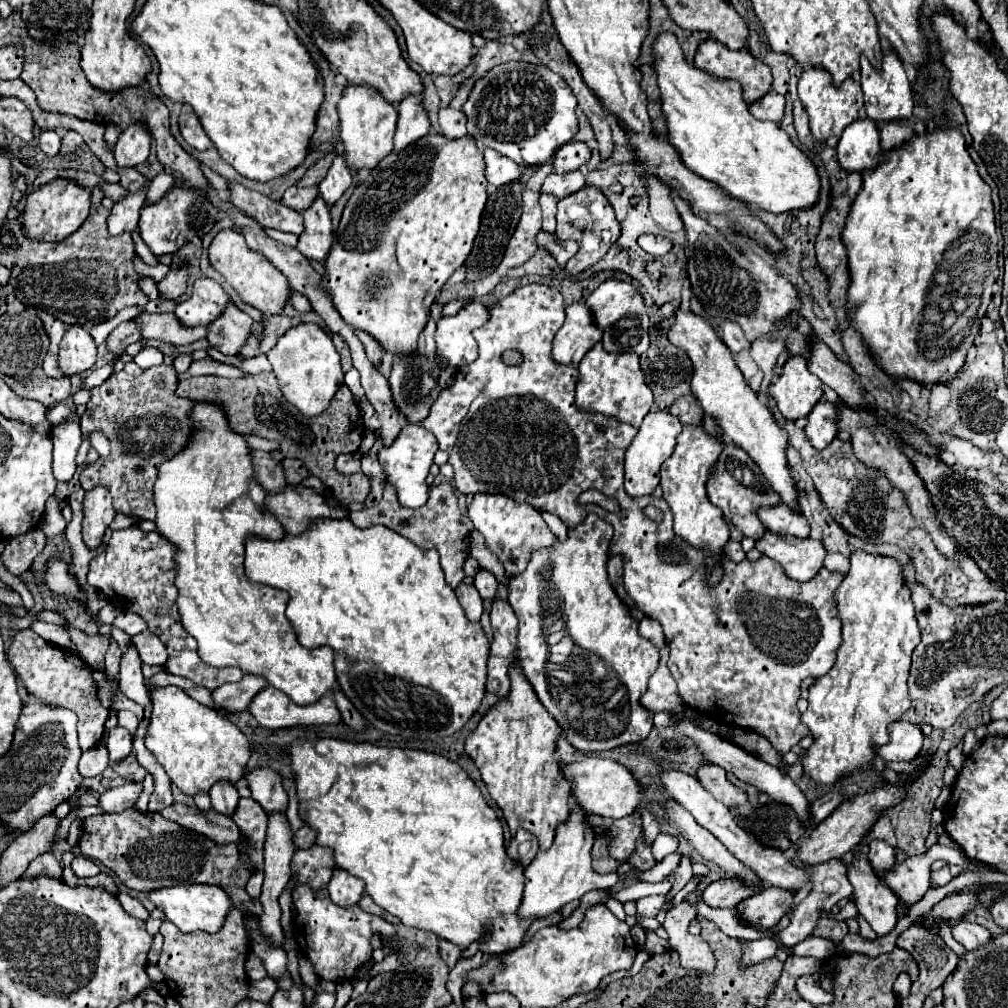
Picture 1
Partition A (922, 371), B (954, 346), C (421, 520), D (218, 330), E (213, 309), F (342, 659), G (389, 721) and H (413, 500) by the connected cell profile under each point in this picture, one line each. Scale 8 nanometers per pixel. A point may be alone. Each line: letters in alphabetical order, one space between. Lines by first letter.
A B
C
D
E
F G
H

